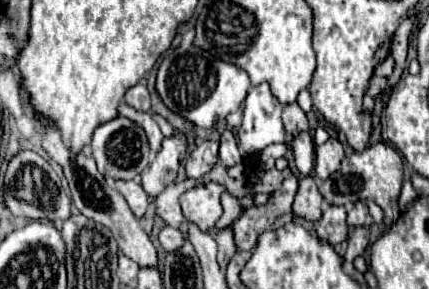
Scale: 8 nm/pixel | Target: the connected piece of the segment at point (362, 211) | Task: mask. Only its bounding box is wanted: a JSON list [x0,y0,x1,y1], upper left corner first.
[348,201,372,227]

